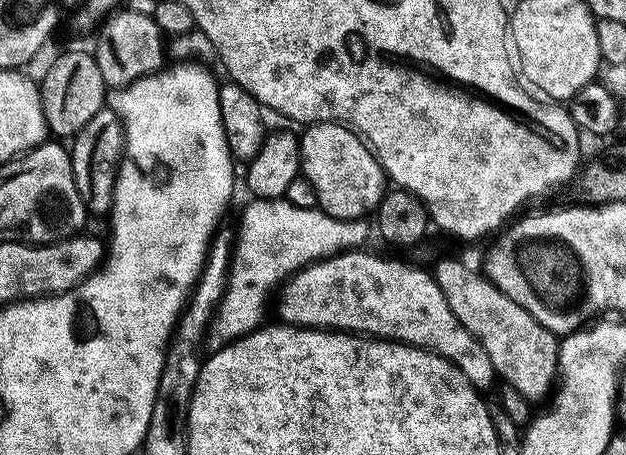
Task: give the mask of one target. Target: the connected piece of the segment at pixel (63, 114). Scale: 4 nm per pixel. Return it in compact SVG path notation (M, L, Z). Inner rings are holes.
M75 49L72 53L63 53L57 59L55 57L50 64L48 74L39 85L39 94L43 100L43 114L47 120L48 130L54 136L55 133L59 136L56 138L71 139L81 131L81 127L85 127L85 123L89 123L89 119L93 119L93 115L97 115L99 109L104 108L109 97L109 86L103 82L101 67L97 67L94 56L90 52L82 53L81 50Z

